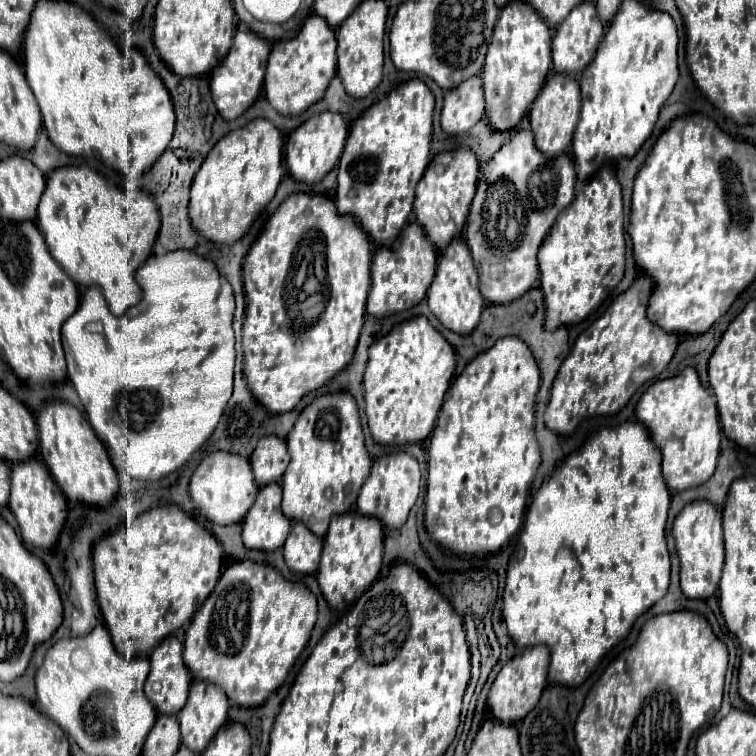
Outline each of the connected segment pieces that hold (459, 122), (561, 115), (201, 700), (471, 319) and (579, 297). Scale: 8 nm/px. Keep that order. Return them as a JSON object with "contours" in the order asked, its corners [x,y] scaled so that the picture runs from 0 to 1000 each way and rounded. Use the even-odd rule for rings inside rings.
{"contours":[[[[626,101],[607,111],[602,119],[589,122],[583,146],[583,169],[591,177],[610,177],[626,169],[639,156],[639,114],[636,103]]],[[[729,95],[700,148],[700,161],[702,161],[702,172],[708,177],[710,198],[724,204],[726,209],[737,209],[739,204],[747,204],[758,188],[758,175],[763,169],[766,151],[769,151],[766,108],[753,98]]],[[[258,899],[250,926],[234,944],[239,960],[239,981],[258,997],[266,997],[292,960],[300,958],[303,923],[279,902]]],[[[602,315],[578,344],[578,365],[565,386],[565,399],[570,413],[578,418],[578,423],[591,431],[594,437],[602,437],[604,442],[623,442],[628,431],[634,429],[642,397],[631,378],[631,357],[620,333],[620,325],[612,315]]],[[[798,220],[787,233],[763,254],[761,265],[745,283],[739,283],[734,299],[718,317],[713,328],[713,357],[716,357],[716,384],[721,392],[721,431],[724,437],[737,437],[739,431],[766,429],[774,423],[821,373],[827,357],[827,307],[824,307],[824,262],[821,246],[808,220]]]]}

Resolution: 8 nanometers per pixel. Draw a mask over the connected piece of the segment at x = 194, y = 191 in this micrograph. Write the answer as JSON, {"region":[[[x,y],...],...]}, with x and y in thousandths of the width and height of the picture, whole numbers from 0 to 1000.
{"region":[[[340,156],[327,167],[298,177],[279,196],[279,204],[274,204],[253,246],[250,288],[258,307],[287,323],[311,323],[319,317],[337,288],[361,265],[366,246],[377,233],[374,193],[372,175],[351,156]]]}

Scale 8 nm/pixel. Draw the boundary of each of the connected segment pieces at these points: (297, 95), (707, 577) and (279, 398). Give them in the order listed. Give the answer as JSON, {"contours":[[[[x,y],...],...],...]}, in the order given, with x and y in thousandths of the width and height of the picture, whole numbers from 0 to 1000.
{"contours":[[[[409,19],[398,42],[393,45],[393,50],[388,53],[372,53],[364,56],[358,63],[358,74],[356,74],[356,87],[353,87],[353,98],[351,98],[351,127],[358,135],[358,140],[372,151],[372,153],[396,153],[401,151],[411,138],[422,135],[438,108],[438,103],[446,95],[446,53],[443,53],[443,42],[440,37],[419,19]]],[[[914,664],[903,672],[903,680],[890,693],[890,709],[901,738],[901,780],[909,791],[935,794],[948,786],[951,765],[959,743],[954,677],[940,664]]],[[[385,257],[324,339],[321,376],[327,397],[321,495],[327,513],[356,548],[385,545],[403,521],[425,513],[467,476],[491,378],[491,323],[480,302],[464,286],[448,286],[433,259]]]]}

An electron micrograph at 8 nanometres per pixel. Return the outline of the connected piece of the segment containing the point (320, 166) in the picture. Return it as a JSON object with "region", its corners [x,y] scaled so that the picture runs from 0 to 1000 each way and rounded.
{"region":[[[427,148],[427,151],[409,156],[390,175],[385,175],[380,185],[377,212],[380,212],[380,225],[385,235],[393,241],[403,241],[403,243],[425,241],[448,217],[451,201],[456,196],[456,185],[459,185],[459,164],[454,161],[448,151]]]}

